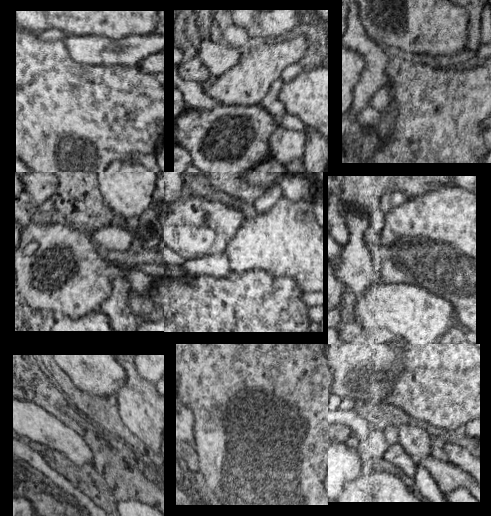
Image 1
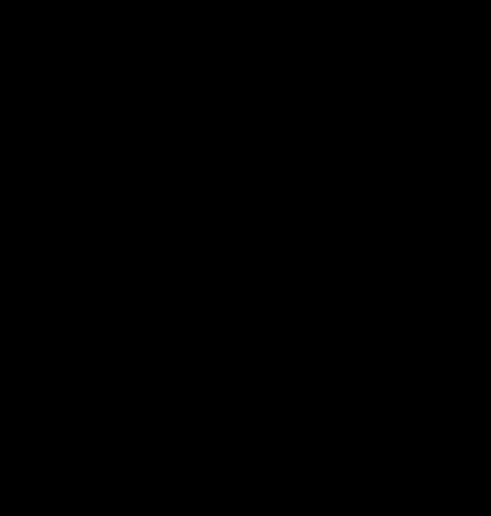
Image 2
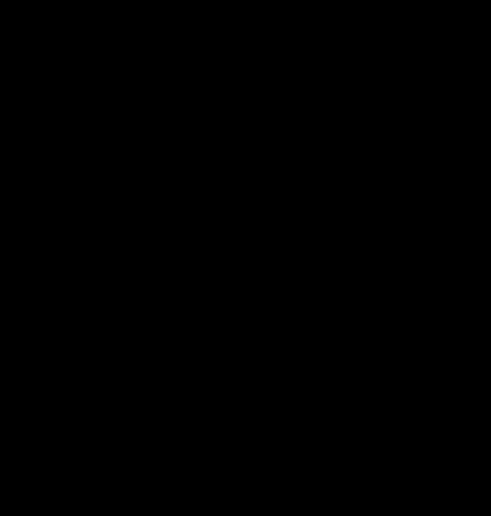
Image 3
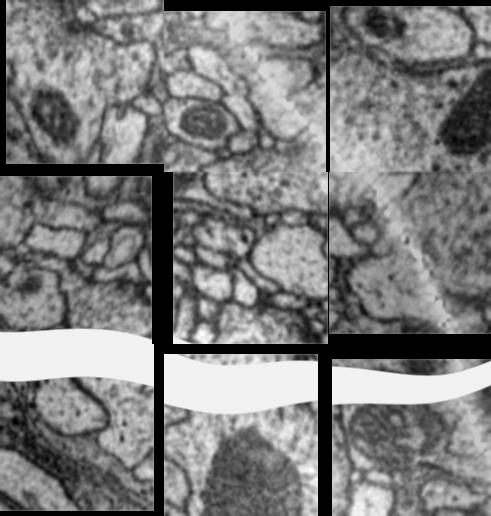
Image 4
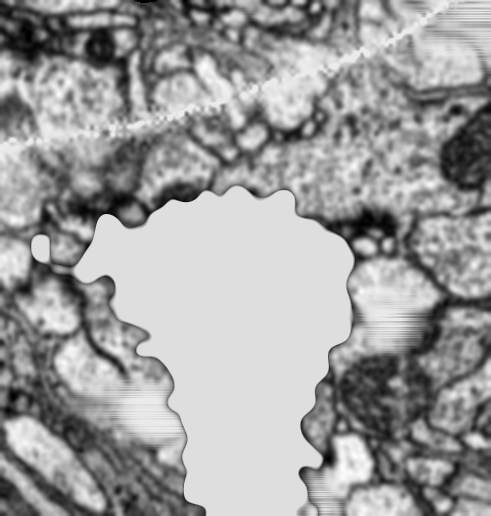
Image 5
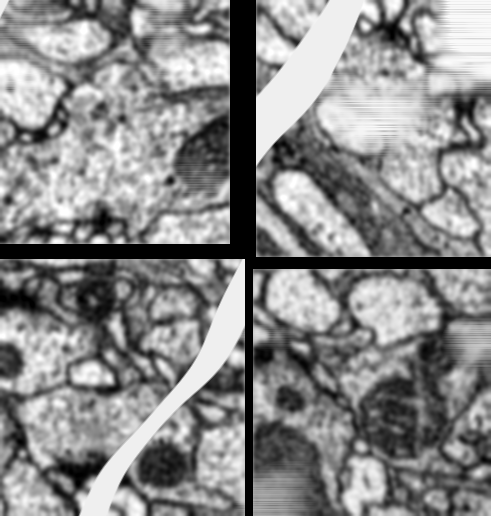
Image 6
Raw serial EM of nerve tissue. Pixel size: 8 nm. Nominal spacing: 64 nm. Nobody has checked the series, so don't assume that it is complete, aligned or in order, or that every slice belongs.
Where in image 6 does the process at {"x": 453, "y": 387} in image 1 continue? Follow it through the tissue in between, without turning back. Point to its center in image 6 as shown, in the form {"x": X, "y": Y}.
{"x": 402, "y": 400}

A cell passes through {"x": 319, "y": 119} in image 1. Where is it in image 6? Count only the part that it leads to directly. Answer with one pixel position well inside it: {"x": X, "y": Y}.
{"x": 25, "y": 94}

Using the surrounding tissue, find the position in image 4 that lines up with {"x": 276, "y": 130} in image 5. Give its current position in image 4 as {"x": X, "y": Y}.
{"x": 264, "y": 134}

